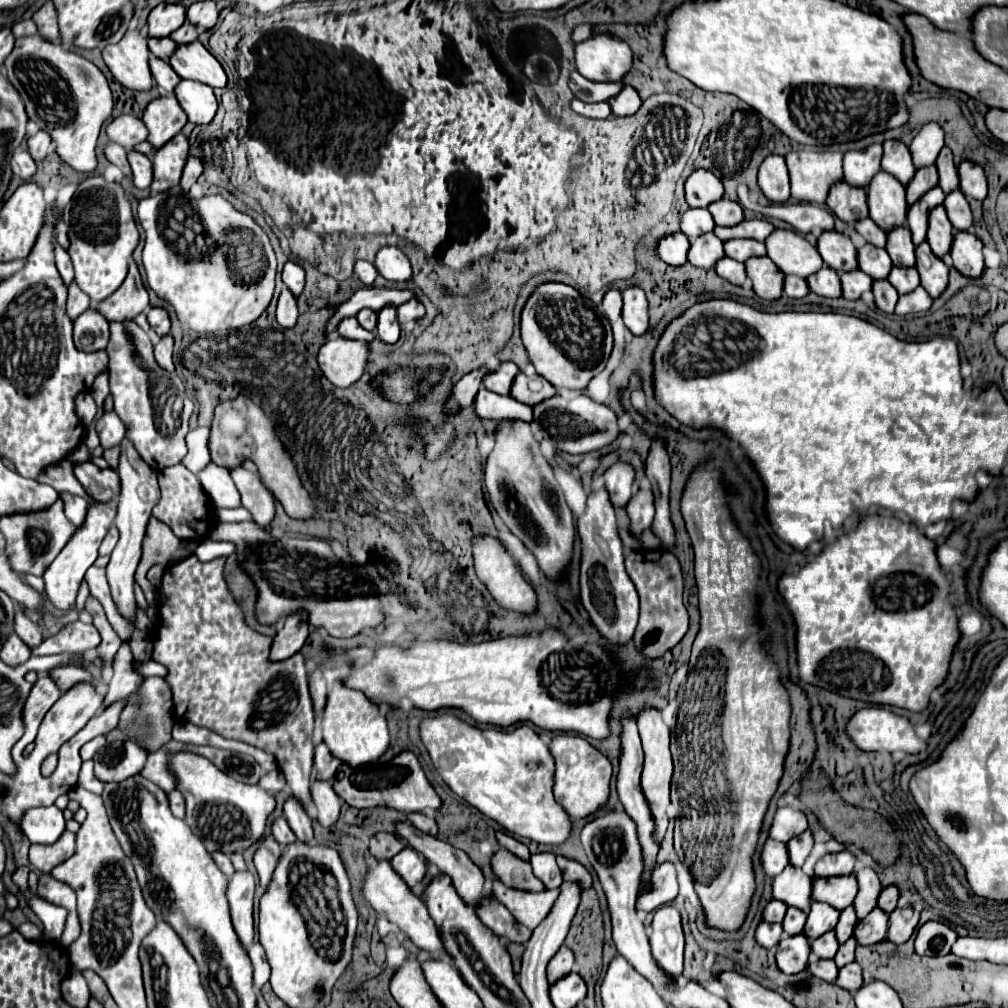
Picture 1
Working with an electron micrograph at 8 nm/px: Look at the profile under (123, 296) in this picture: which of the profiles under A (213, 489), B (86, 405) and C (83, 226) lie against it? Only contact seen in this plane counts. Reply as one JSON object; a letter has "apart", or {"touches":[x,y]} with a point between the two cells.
{"A":"apart","B":"apart","C":{"touches":[118,287]}}

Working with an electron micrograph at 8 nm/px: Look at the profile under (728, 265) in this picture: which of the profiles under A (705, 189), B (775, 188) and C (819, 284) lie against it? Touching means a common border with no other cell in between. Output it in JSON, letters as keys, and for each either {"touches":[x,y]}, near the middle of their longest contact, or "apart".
{"A":"apart","B":"apart","C":"apart"}

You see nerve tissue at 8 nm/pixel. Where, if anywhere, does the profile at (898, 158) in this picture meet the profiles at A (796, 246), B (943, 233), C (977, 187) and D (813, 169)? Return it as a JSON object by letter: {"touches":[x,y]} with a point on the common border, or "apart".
{"A":"apart","B":"apart","C":"apart","D":"apart"}

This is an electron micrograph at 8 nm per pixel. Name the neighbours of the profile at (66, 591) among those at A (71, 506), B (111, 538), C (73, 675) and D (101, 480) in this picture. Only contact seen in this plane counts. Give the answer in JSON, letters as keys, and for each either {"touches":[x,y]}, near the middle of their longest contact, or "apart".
{"A":{"touches":[85,517]},"B":{"touches":[103,539]},"C":"apart","D":{"touches":[107,501]}}

